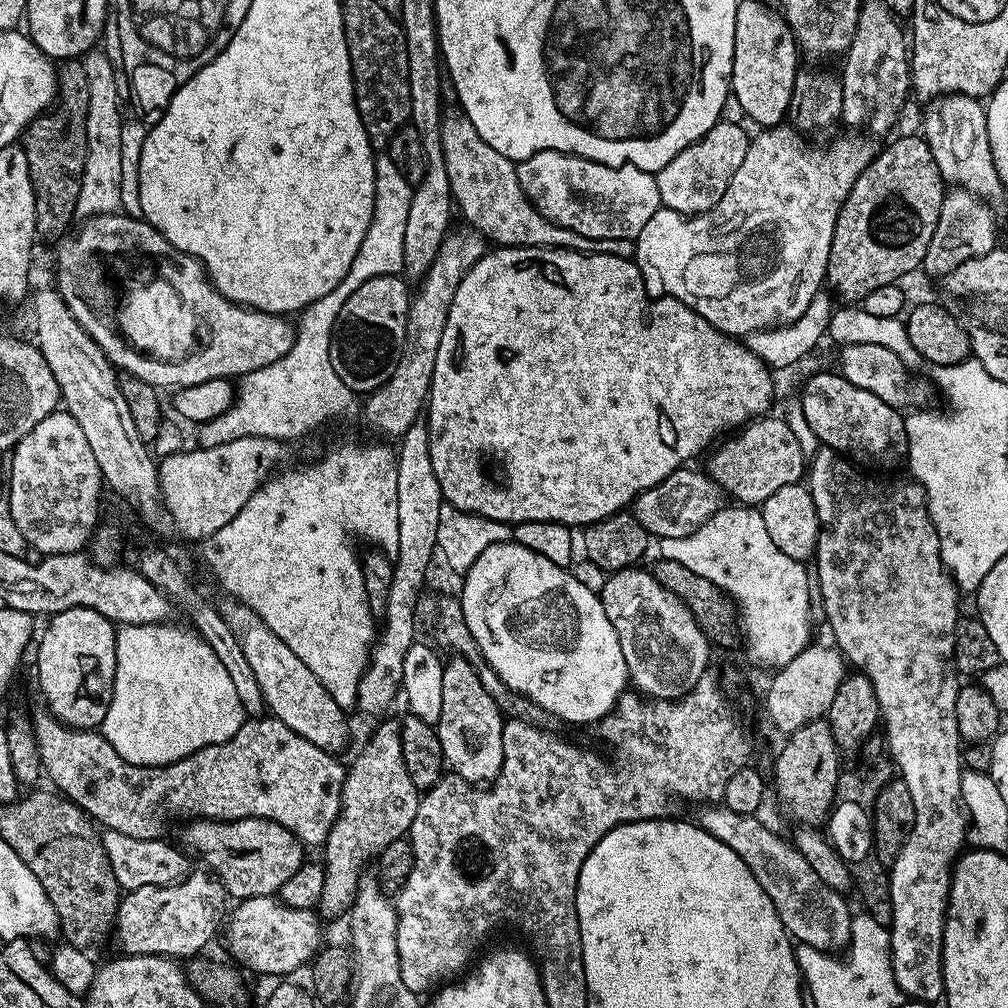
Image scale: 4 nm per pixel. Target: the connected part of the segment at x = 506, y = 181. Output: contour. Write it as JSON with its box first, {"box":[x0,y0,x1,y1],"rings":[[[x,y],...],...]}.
{"box":[440,110,634,257],"rings":[[[456,110],[456,113],[445,115],[444,120],[440,123],[440,133],[442,134],[442,150],[444,151],[444,161],[446,162],[446,174],[450,174],[450,190],[455,207],[469,220],[471,227],[486,237],[493,245],[503,246],[506,248],[568,248],[571,252],[605,252],[611,256],[631,257],[634,252],[634,244],[631,240],[591,240],[590,238],[582,238],[582,234],[574,234],[574,230],[566,230],[560,228],[556,224],[551,224],[546,218],[542,218],[542,214],[538,214],[538,210],[530,202],[530,198],[526,198],[526,194],[522,190],[522,186],[518,182],[518,174],[516,173],[516,164],[502,154],[498,154],[498,150],[494,150],[494,146],[490,146],[486,142],[482,142],[482,138],[478,134],[478,130],[474,130],[474,126],[470,122],[470,118],[465,116],[463,111]]]}

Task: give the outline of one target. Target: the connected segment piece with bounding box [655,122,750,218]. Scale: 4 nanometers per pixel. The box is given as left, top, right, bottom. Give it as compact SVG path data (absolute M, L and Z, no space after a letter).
M717 122L703 138L670 158L662 171L655 173L661 205L685 218L709 212L722 194L726 194L726 186L730 186L734 170L738 170L738 166L742 166L742 158L746 158L750 136L744 130L739 124Z

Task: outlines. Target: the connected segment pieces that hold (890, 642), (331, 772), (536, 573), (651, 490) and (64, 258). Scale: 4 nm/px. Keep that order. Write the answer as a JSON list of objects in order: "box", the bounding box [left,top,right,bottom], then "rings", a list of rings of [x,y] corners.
[{"box":[806,446,970,1002],"rings":[[[820,446],[815,455],[811,457],[810,463],[806,468],[806,487],[809,492],[812,493],[812,501],[816,507],[816,517],[820,523],[820,535],[817,536],[814,545],[814,560],[816,556],[816,572],[814,568],[814,580],[820,584],[821,588],[821,600],[824,603],[824,617],[823,619],[828,622],[828,628],[832,631],[832,636],[834,639],[835,647],[840,649],[841,656],[844,657],[845,661],[853,669],[859,670],[864,673],[865,676],[870,678],[870,682],[874,686],[874,694],[878,694],[878,706],[880,707],[880,714],[882,717],[882,728],[888,731],[888,736],[886,735],[886,751],[889,756],[892,757],[892,763],[898,769],[899,775],[906,782],[906,786],[910,786],[910,798],[914,798],[914,826],[910,830],[910,834],[906,838],[906,842],[902,846],[902,850],[898,854],[898,858],[890,866],[890,875],[888,881],[890,882],[890,898],[892,899],[892,923],[890,925],[890,931],[892,934],[892,969],[894,970],[894,982],[898,982],[898,986],[904,991],[905,997],[911,998],[913,1001],[925,1001],[932,1002],[932,1000],[939,1001],[944,995],[944,959],[942,958],[942,946],[944,945],[944,915],[946,914],[946,906],[948,905],[948,895],[950,894],[950,886],[952,885],[952,870],[953,867],[961,855],[962,849],[966,844],[966,837],[970,832],[970,821],[964,810],[964,803],[962,802],[962,792],[960,786],[960,774],[962,771],[962,741],[960,735],[958,734],[958,718],[954,714],[952,709],[953,704],[958,702],[958,694],[960,693],[962,684],[961,681],[956,681],[958,679],[958,673],[956,670],[956,659],[954,658],[954,638],[956,637],[956,622],[961,619],[962,611],[960,612],[960,599],[962,599],[961,593],[958,591],[955,582],[952,580],[952,575],[948,573],[947,568],[944,567],[942,558],[940,557],[940,543],[938,542],[938,533],[934,530],[934,522],[930,518],[928,513],[928,498],[924,494],[924,487],[921,484],[917,484],[915,479],[907,478],[908,480],[879,480],[879,475],[869,474],[863,467],[857,466],[849,457],[835,452],[833,448],[825,448]]]},{"box":[35,714,346,846],"rings":[[[43,714],[44,716],[36,716],[35,731],[37,746],[40,748],[41,762],[43,771],[46,776],[53,780],[55,787],[67,798],[77,804],[83,810],[87,817],[91,817],[101,829],[110,832],[121,832],[122,834],[130,834],[130,838],[146,838],[147,840],[159,840],[165,835],[164,819],[167,816],[184,816],[183,818],[199,818],[201,820],[241,820],[242,818],[266,818],[278,822],[282,826],[286,826],[286,830],[290,830],[294,835],[301,838],[312,836],[312,840],[316,846],[322,846],[328,840],[330,830],[334,826],[334,822],[340,813],[340,803],[342,802],[342,790],[344,789],[344,778],[346,775],[345,765],[340,765],[336,761],[337,757],[326,751],[324,748],[314,746],[314,742],[306,742],[306,738],[302,738],[298,734],[294,734],[294,730],[290,730],[290,726],[286,726],[282,721],[276,719],[271,714],[265,714],[259,718],[245,719],[244,725],[238,730],[238,734],[234,734],[226,742],[221,744],[208,744],[202,750],[198,750],[194,754],[190,754],[186,758],[182,758],[173,764],[165,764],[162,768],[147,768],[146,766],[138,766],[126,762],[126,758],[122,758],[122,754],[118,754],[118,750],[114,750],[114,746],[110,746],[110,742],[106,742],[106,738],[96,730],[86,728],[70,728],[55,716],[51,714]]]},{"box":[458,542,630,725],"rings":[[[509,542],[495,544],[482,550],[482,554],[474,558],[474,566],[470,566],[470,570],[463,573],[462,579],[464,579],[464,585],[461,586],[460,592],[458,591],[458,599],[462,606],[462,614],[466,618],[466,626],[470,626],[470,634],[474,634],[474,642],[478,646],[483,663],[492,668],[494,674],[498,674],[498,678],[511,692],[517,692],[542,710],[546,710],[549,717],[556,719],[557,716],[568,724],[593,723],[592,725],[595,725],[616,707],[630,684],[626,658],[622,658],[622,642],[618,642],[618,634],[614,626],[610,626],[610,618],[606,618],[606,610],[602,606],[599,595],[586,590],[586,586],[582,586],[582,582],[578,582],[576,575],[568,568],[554,566],[554,562],[542,558],[542,554],[534,554],[534,550],[526,550],[526,546]]]},{"box":[630,466,726,540],"rings":[[[685,466],[676,472],[671,472],[662,482],[650,486],[644,492],[639,492],[630,505],[632,515],[642,522],[649,537],[665,540],[666,538],[686,538],[686,534],[694,534],[698,526],[702,526],[713,514],[725,507],[726,494],[708,475],[707,471],[695,472],[692,466]]]},{"box":[54,214,296,390],"rings":[[[109,214],[107,216],[93,216],[85,219],[77,236],[68,234],[55,245],[56,248],[56,283],[54,288],[65,300],[70,314],[77,319],[90,336],[105,352],[106,358],[112,363],[113,367],[121,373],[142,378],[142,382],[152,384],[158,390],[175,390],[194,386],[198,382],[210,382],[214,378],[239,378],[250,374],[254,370],[262,370],[262,366],[270,366],[294,346],[296,329],[291,319],[284,316],[275,316],[272,312],[260,312],[257,308],[246,308],[242,304],[236,304],[233,300],[228,300],[220,291],[213,286],[208,278],[203,264],[195,260],[192,256],[187,256],[185,252],[173,246],[172,243],[163,236],[154,226],[150,226],[148,221],[127,214]]]}]

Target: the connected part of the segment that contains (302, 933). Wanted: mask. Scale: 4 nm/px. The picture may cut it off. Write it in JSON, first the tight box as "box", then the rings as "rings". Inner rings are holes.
{"box":[222,896,322,978],"rings":[[[276,896],[246,898],[235,907],[232,917],[231,912],[227,917],[222,940],[224,936],[224,944],[229,954],[237,960],[237,965],[245,964],[250,971],[261,972],[264,976],[288,978],[291,972],[298,971],[304,963],[307,965],[320,952],[322,920],[313,909],[291,908]]]}

